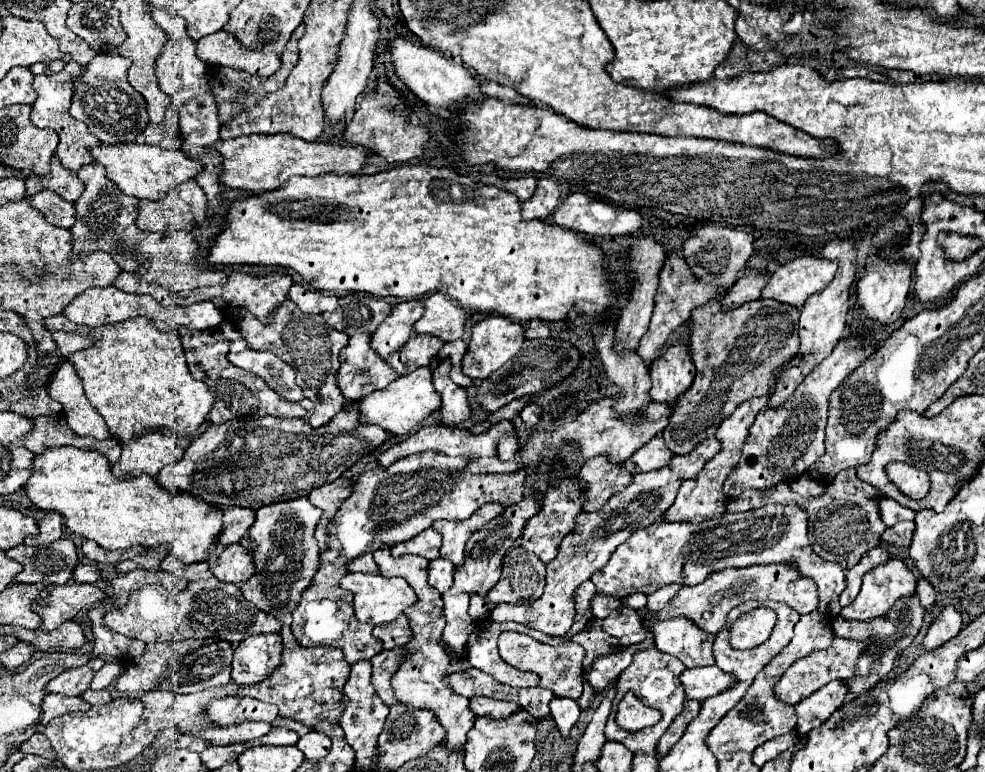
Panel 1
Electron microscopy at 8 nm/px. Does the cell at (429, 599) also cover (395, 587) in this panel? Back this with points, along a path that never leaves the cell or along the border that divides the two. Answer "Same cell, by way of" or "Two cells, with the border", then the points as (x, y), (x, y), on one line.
Two cells, with the border (379, 573), (381, 576), (404, 578), (415, 591), (418, 600), (414, 606), (407, 608), (405, 613)

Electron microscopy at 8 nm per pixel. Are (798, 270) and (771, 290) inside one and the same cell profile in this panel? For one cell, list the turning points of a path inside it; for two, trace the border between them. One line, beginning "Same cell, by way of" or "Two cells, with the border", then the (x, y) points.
Same cell, by way of (787, 281)

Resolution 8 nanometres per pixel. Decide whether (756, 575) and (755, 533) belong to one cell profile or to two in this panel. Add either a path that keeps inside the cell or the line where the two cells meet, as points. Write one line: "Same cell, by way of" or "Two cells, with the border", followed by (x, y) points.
Two cells, with the border (683, 585), (702, 584), (715, 572), (722, 572), (727, 568), (767, 564), (792, 565), (801, 576), (807, 577), (816, 584), (819, 595), (817, 609)

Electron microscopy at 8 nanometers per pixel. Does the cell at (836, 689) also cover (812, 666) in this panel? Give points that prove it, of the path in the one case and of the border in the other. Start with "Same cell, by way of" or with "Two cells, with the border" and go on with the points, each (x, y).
Two cells, with the border (795, 706), (803, 698), (816, 693), (821, 686), (828, 684), (831, 680), (843, 679), (846, 681)

